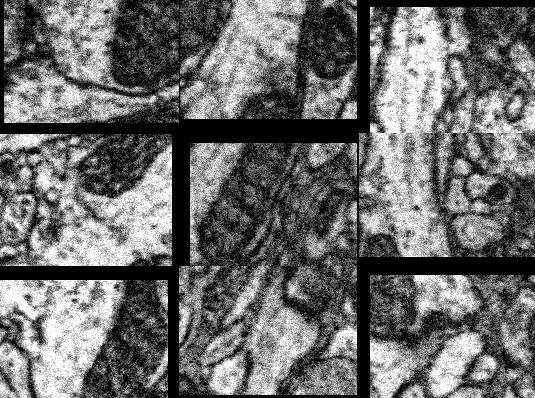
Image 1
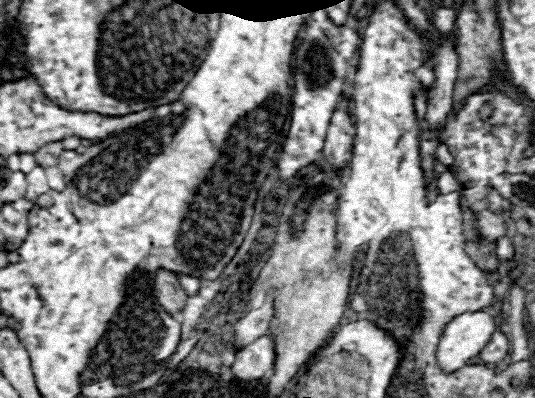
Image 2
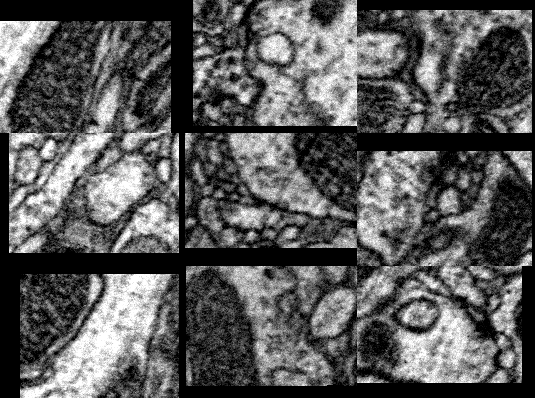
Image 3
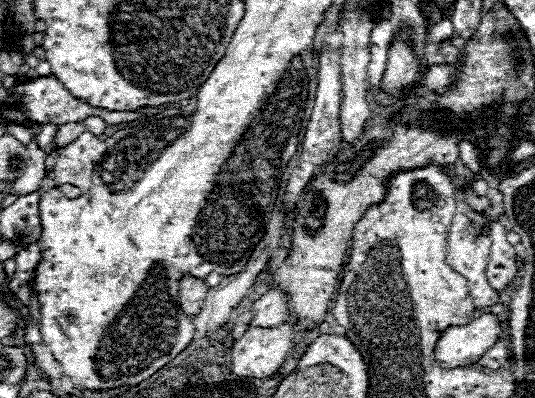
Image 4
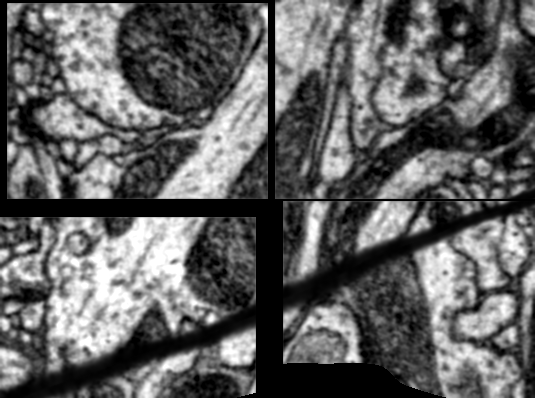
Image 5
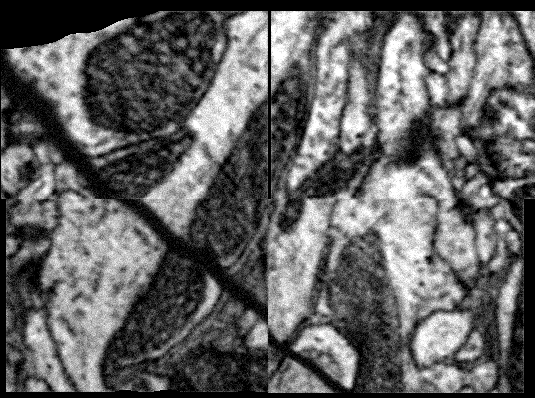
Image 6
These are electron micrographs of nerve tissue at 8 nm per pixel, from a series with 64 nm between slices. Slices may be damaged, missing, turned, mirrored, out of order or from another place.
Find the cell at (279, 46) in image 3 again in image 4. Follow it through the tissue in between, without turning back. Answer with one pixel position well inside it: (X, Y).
(20, 222)

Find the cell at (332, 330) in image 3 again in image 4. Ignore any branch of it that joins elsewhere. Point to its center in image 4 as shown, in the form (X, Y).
(461, 346)

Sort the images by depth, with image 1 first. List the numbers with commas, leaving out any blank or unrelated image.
1, 2, 6, 4, 5, 3

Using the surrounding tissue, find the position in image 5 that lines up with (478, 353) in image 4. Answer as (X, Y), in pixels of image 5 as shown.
(485, 333)

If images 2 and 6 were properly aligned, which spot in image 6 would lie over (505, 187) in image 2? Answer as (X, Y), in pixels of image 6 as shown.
(495, 195)

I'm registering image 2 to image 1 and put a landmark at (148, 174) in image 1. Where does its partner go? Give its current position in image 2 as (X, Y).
(140, 182)

